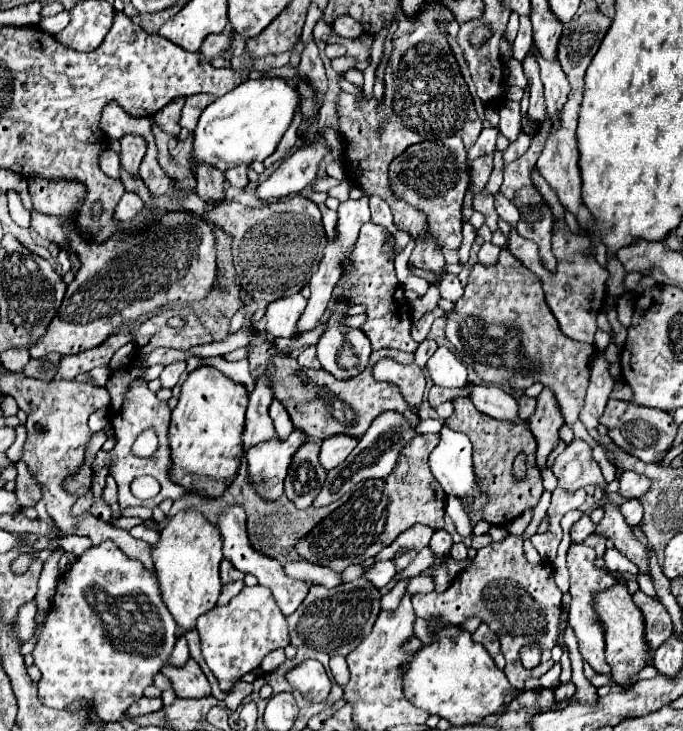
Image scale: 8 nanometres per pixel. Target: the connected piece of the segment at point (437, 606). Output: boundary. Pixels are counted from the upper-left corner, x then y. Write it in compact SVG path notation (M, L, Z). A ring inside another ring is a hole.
M510 535L506 541L490 543L478 549L474 565L468 571L456 575L452 585L444 593L416 593L414 595L414 611L422 619L442 617L442 623L458 625L460 617L480 617L492 631L496 631L502 655L506 659L506 677L510 685L518 691L524 691L526 679L542 677L552 665L550 651L558 645L560 633L560 615L562 615L562 591L554 583L554 573L550 565L530 565L520 553L518 545L522 537ZM522 645L538 645L542 651L542 661L534 669L526 669L520 661Z

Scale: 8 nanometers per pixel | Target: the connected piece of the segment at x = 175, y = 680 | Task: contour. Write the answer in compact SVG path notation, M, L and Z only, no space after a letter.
M190 657L184 667L166 665L162 671L174 685L174 693L178 697L208 697L210 695L210 683L198 663Z

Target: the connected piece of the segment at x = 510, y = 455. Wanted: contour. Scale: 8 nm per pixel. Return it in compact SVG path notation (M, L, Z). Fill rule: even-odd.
M456 397L452 403L454 403L454 413L452 413L452 417L446 419L446 425L468 435L470 443L474 445L476 475L480 479L482 489L488 493L488 505L484 509L484 515L468 513L470 521L476 523L480 517L484 517L490 525L508 525L518 515L522 515L524 509L536 507L536 503L540 501L540 495L544 491L542 479L540 479L540 469L536 467L536 439L532 439L532 433L524 425L500 423L500 421L476 411L472 399L468 399L468 397ZM520 451L528 453L528 471L524 477L526 485L518 483L512 475L512 461Z

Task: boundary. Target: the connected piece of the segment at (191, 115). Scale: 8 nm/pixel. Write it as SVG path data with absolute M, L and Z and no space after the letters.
M198 93L198 95L190 95L186 97L186 103L184 103L184 109L182 109L182 117L180 117L180 125L186 129L186 131L194 131L196 123L198 123L198 117L200 113L206 109L206 105L210 101L214 101L216 97L214 95L206 95L206 93Z

